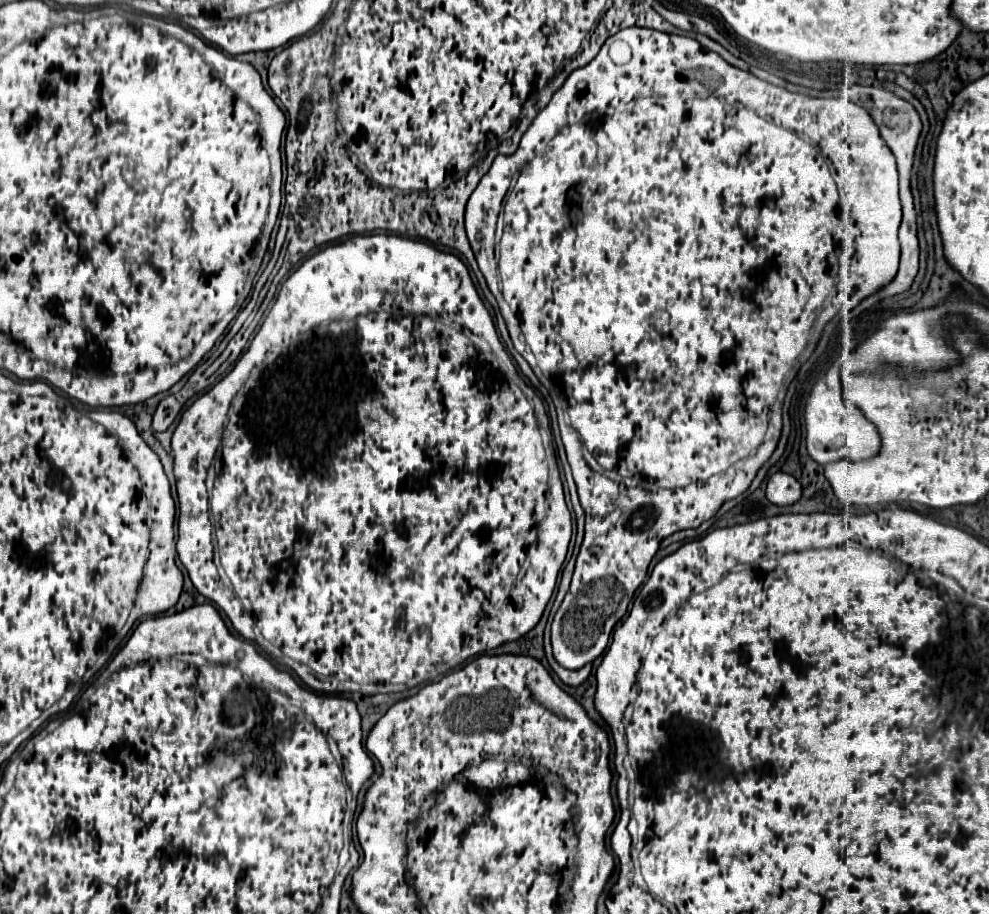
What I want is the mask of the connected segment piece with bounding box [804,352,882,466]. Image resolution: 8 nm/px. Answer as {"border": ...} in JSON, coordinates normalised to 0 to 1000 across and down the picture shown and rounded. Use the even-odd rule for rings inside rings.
{"border":[[[853,385],[841,403],[835,407],[831,416],[825,418],[821,425],[817,440],[815,440],[815,486],[817,486],[817,497],[827,505],[827,508],[837,508],[837,505],[847,505],[847,503],[878,503],[890,495],[890,475],[886,466],[874,457],[874,453],[866,446],[859,444],[859,449],[853,442],[851,435],[851,418],[849,418],[849,405],[851,398],[855,396],[857,387]]]}

